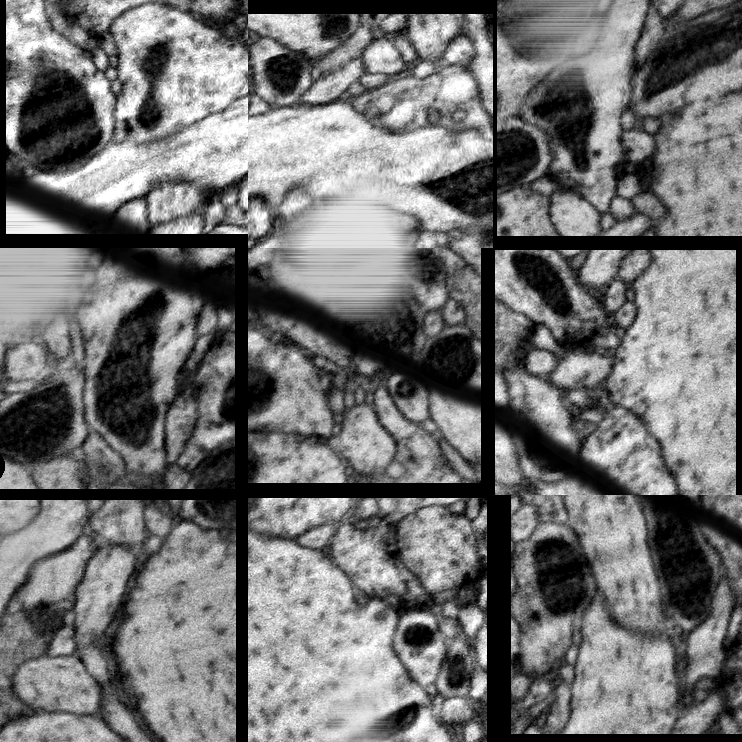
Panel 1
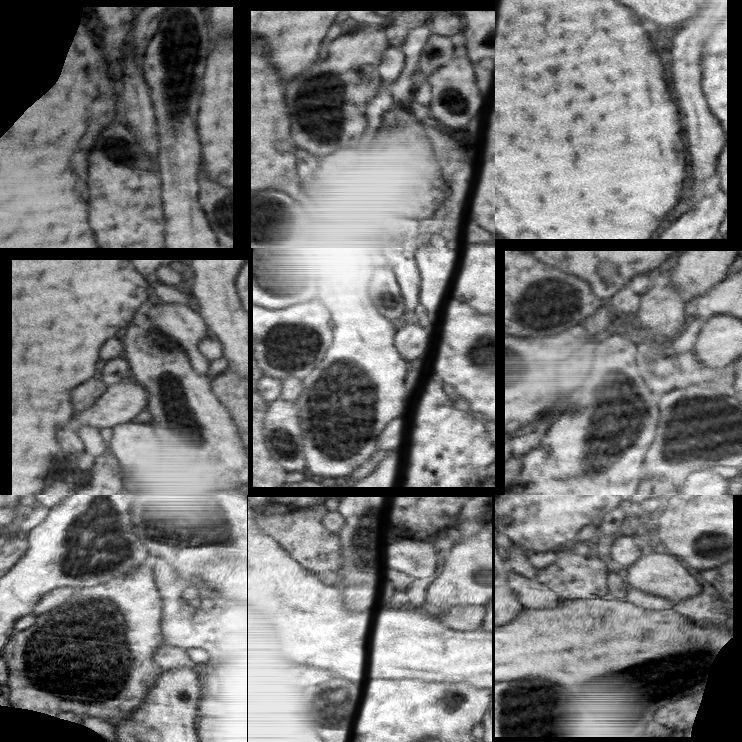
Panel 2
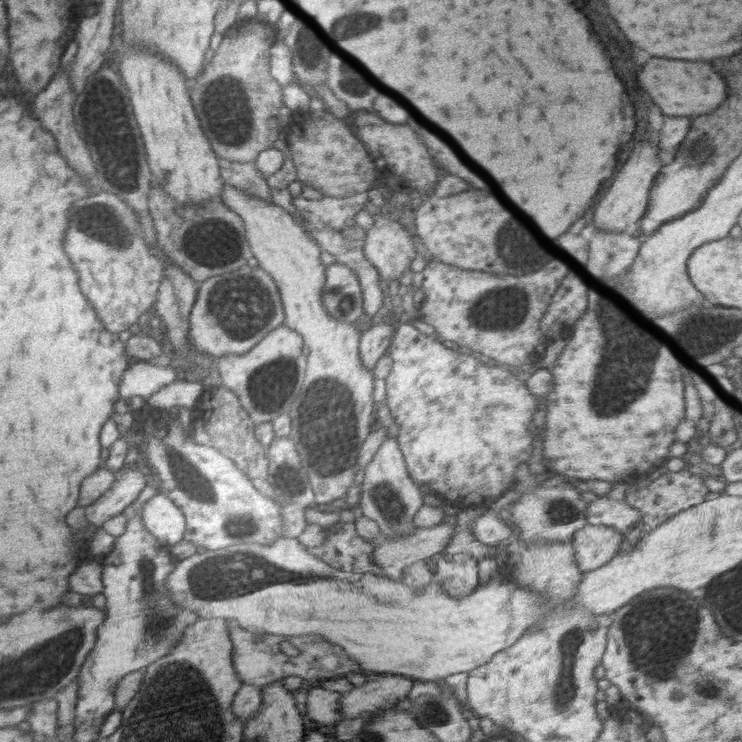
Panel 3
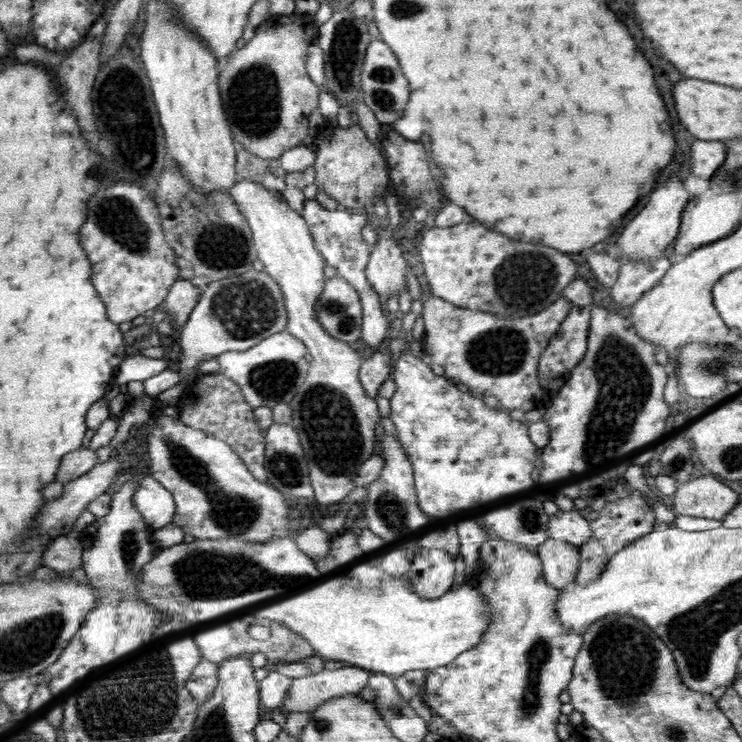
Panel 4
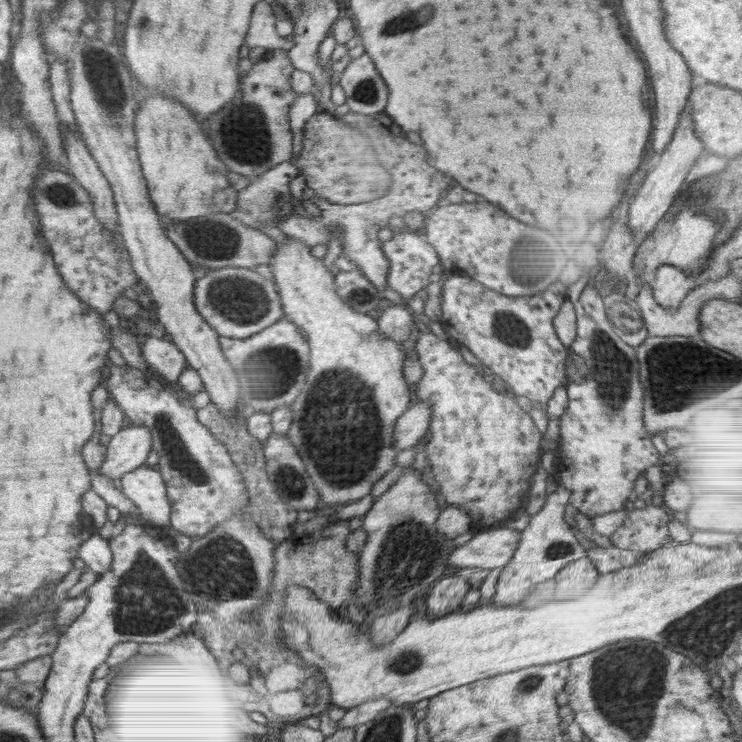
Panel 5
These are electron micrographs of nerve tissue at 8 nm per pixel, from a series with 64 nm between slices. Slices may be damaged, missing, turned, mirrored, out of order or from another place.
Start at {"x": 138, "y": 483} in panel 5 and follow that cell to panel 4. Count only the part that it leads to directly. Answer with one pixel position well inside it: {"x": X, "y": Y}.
{"x": 151, "y": 500}

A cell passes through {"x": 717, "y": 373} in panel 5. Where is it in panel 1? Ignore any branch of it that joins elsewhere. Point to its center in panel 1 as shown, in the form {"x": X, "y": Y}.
{"x": 45, "y": 422}

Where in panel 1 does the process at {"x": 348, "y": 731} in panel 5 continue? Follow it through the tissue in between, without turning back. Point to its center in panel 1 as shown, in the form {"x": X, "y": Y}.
{"x": 354, "y": 45}

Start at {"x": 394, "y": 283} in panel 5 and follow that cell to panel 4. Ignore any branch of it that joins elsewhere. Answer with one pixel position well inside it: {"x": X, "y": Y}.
{"x": 387, "y": 269}

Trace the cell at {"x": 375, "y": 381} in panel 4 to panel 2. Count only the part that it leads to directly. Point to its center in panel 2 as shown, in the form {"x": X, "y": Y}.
{"x": 412, "y": 341}

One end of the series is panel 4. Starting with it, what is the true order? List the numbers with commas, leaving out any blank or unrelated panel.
4, 3, 1, 2, 5

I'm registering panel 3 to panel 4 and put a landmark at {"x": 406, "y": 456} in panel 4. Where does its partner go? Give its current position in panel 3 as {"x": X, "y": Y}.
{"x": 396, "y": 431}

